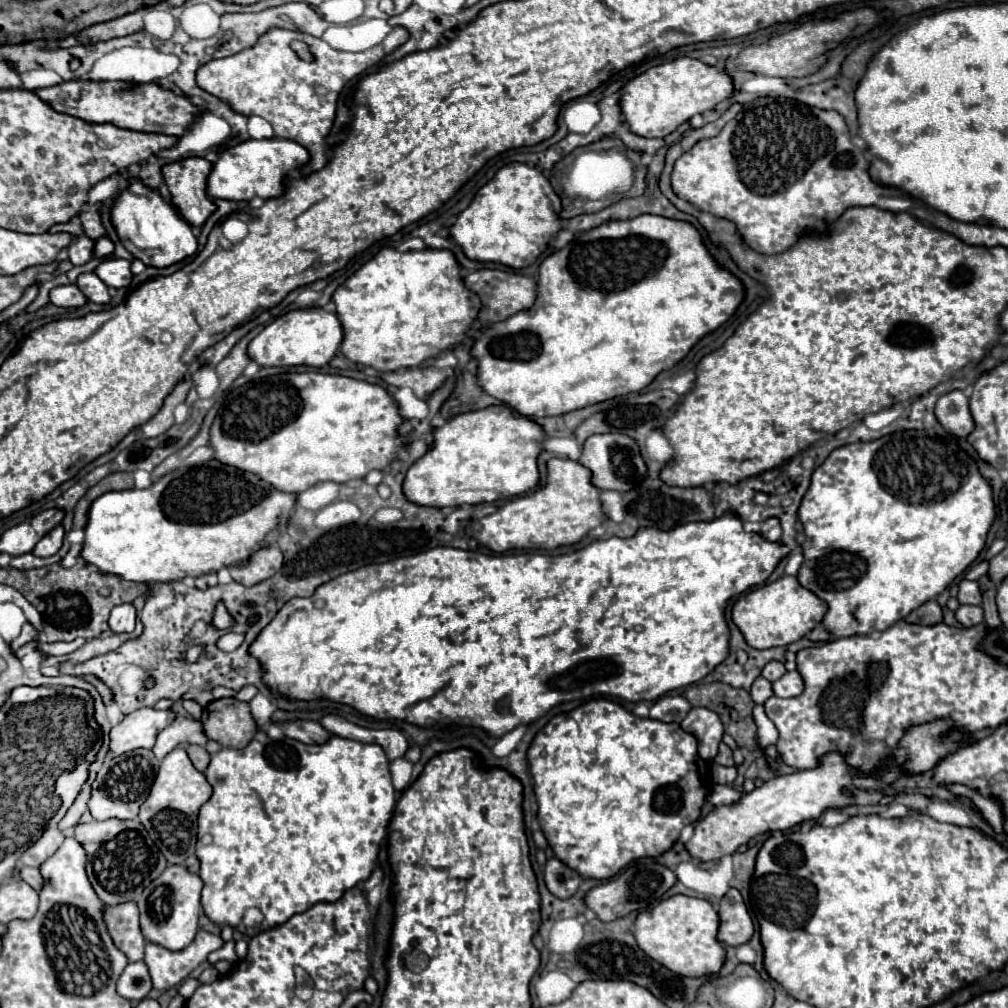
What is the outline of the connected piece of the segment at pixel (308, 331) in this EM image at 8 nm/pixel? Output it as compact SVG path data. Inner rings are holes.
M295 309L269 323L249 343L247 355L261 367L325 367L335 357L341 341L343 327L335 313L321 313L319 309Z

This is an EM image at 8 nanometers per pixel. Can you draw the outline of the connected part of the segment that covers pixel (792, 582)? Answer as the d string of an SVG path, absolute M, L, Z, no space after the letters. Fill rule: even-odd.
M785 575L773 583L757 587L743 597L739 597L733 605L733 621L745 635L745 641L755 649L769 647L785 647L789 643L799 641L811 629L815 629L827 613L827 603L815 597L809 589L805 589L797 577Z

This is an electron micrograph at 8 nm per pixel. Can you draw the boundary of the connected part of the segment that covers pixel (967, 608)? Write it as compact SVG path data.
M959 605L959 609L955 611L955 619L965 627L979 625L983 623L983 609L975 605Z

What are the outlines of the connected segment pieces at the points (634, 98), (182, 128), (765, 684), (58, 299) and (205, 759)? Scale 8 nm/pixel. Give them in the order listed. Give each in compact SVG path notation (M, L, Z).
M679 57L633 77L619 93L619 109L631 133L641 137L665 137L695 113L709 111L731 95L733 85L727 75L699 59Z
M63 81L53 87L33 91L57 113L65 113L87 123L111 123L123 129L165 133L181 137L197 117L197 107L187 99L179 97L155 83L123 83L123 81Z
M757 677L751 685L751 697L755 703L765 703L769 697L773 695L771 691L771 683L765 677Z
M59 285L53 287L49 293L49 301L59 307L83 307L85 295L77 289L77 285Z
M189 745L189 759L197 771L205 771L209 761L211 761L205 747L199 747L199 745Z

